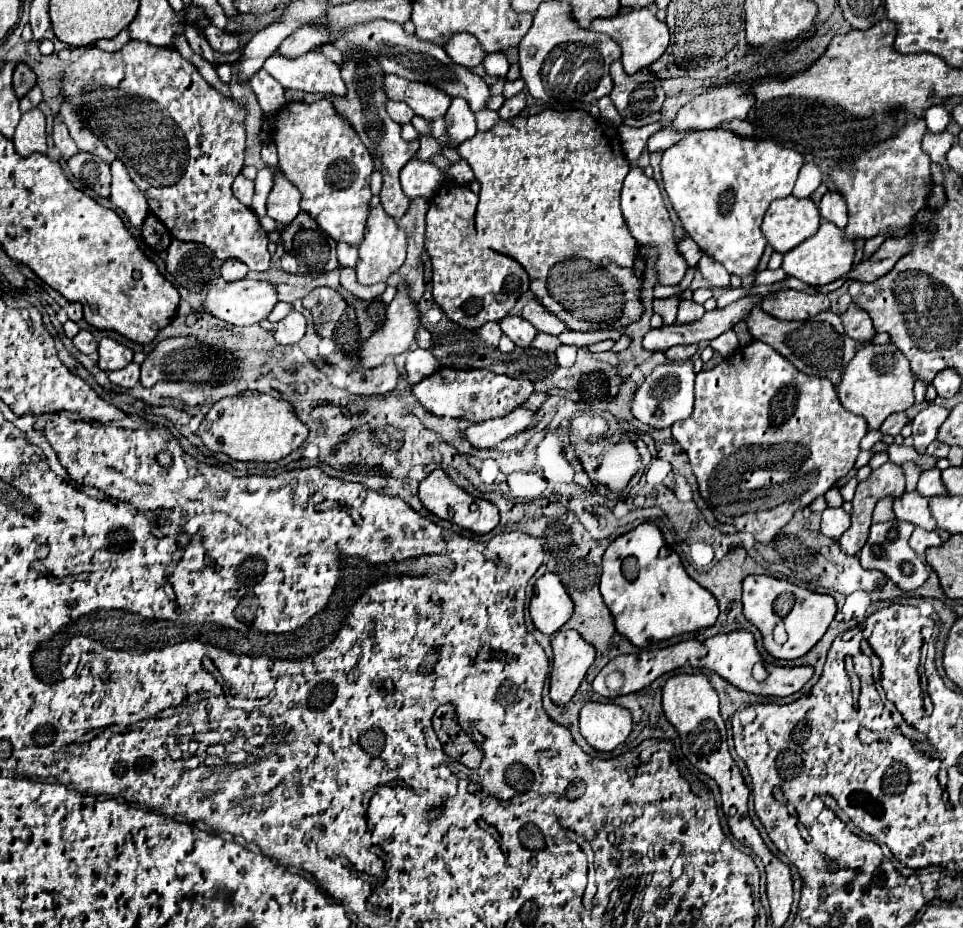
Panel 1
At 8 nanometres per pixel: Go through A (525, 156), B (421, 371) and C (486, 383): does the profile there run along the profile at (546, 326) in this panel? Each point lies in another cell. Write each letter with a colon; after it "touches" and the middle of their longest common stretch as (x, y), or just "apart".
A: touches (551, 312)
B: apart
C: apart

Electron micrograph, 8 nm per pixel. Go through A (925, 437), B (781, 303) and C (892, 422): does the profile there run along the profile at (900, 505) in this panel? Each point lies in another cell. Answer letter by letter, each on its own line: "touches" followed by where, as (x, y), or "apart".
A: apart
B: apart
C: apart

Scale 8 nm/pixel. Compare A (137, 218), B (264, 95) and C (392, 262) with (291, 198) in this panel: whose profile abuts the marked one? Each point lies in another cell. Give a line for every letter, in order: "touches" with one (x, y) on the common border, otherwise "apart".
A: apart
B: apart
C: apart

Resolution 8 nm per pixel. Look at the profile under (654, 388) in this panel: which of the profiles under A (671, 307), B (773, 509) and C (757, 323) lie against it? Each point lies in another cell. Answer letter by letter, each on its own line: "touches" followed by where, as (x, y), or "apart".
A: apart
B: touches (692, 405)
C: apart

